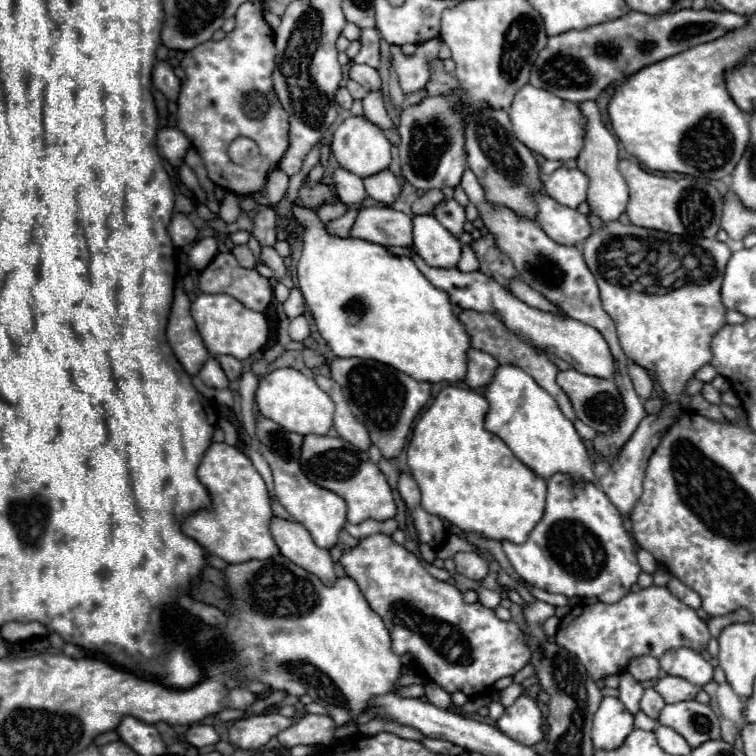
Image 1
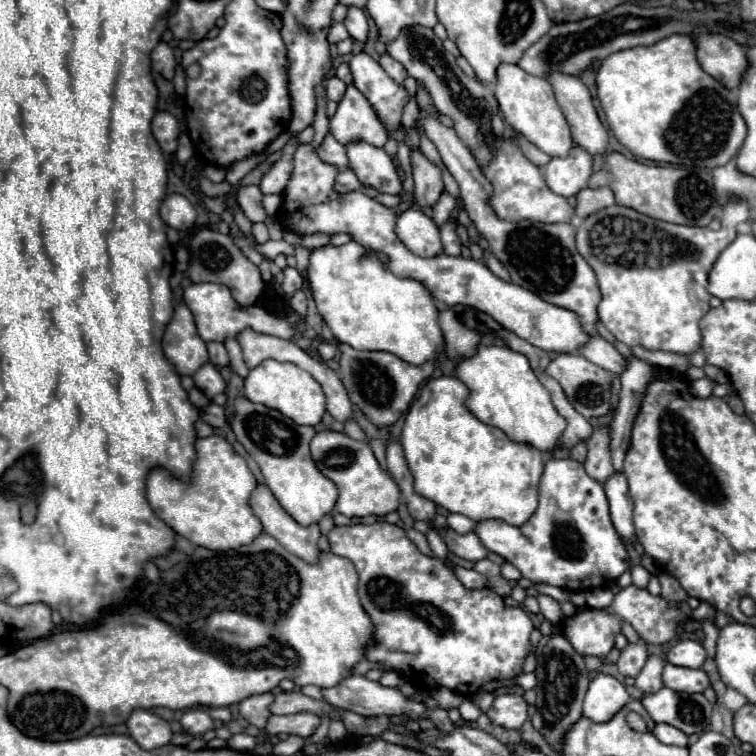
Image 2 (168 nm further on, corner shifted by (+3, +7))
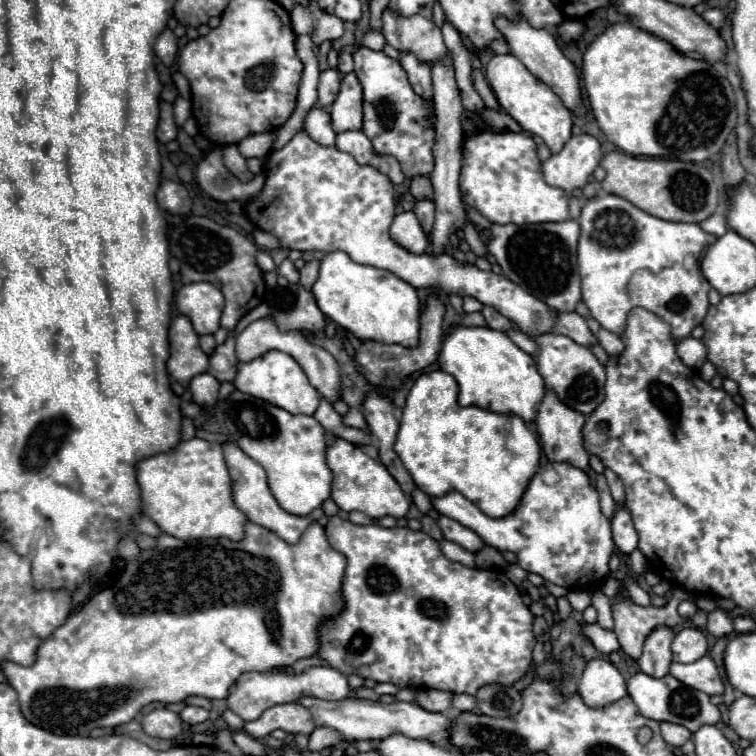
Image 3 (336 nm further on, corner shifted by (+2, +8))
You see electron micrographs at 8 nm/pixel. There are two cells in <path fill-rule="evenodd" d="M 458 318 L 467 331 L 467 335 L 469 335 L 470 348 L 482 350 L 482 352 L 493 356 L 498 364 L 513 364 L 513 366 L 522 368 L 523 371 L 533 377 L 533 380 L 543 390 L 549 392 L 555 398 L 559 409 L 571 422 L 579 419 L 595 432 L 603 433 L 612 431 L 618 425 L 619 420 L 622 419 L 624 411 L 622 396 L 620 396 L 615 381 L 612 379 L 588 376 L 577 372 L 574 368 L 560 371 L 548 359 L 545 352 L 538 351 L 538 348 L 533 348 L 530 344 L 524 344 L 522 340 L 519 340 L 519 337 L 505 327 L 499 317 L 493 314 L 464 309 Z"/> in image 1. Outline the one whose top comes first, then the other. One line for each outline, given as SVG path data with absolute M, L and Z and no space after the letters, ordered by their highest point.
M464 309L458 318L467 331L467 335L469 335L470 348L482 350L482 352L493 356L498 364L513 364L513 366L522 368L523 371L533 377L533 380L535 380L543 390L549 392L549 394L555 398L559 409L568 420L571 420L571 422L577 420L577 415L575 415L569 397L567 397L567 394L565 394L563 389L557 384L556 377L560 369L548 359L545 352L538 351L538 348L533 348L530 344L524 344L522 340L519 340L519 337L515 336L513 332L510 332L510 330L505 327L505 324L499 320L499 317L493 314L478 313L474 312L474 310Z
M574 368L559 371L556 377L559 387L567 394L571 405L574 408L577 419L583 424L590 426L595 432L603 433L612 431L618 425L624 411L622 396L612 379L599 378L597 376L588 376L577 372Z

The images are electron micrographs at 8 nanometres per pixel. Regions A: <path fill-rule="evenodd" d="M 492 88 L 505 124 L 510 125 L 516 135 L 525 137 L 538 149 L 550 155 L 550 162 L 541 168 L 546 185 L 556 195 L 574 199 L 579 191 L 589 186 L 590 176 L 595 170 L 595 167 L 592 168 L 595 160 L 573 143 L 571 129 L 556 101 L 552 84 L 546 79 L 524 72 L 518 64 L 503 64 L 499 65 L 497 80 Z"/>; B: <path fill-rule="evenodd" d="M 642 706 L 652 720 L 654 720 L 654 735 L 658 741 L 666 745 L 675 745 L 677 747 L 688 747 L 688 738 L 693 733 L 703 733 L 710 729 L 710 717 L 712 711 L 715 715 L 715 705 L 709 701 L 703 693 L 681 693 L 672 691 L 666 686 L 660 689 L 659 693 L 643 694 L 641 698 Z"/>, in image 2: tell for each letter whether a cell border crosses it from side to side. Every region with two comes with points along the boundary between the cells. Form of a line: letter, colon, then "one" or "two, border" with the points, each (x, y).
A: two, border (575, 146), (563, 157), (552, 156), (550, 158)
B: two, border (655, 724), (666, 722), (679, 728), (688, 736)

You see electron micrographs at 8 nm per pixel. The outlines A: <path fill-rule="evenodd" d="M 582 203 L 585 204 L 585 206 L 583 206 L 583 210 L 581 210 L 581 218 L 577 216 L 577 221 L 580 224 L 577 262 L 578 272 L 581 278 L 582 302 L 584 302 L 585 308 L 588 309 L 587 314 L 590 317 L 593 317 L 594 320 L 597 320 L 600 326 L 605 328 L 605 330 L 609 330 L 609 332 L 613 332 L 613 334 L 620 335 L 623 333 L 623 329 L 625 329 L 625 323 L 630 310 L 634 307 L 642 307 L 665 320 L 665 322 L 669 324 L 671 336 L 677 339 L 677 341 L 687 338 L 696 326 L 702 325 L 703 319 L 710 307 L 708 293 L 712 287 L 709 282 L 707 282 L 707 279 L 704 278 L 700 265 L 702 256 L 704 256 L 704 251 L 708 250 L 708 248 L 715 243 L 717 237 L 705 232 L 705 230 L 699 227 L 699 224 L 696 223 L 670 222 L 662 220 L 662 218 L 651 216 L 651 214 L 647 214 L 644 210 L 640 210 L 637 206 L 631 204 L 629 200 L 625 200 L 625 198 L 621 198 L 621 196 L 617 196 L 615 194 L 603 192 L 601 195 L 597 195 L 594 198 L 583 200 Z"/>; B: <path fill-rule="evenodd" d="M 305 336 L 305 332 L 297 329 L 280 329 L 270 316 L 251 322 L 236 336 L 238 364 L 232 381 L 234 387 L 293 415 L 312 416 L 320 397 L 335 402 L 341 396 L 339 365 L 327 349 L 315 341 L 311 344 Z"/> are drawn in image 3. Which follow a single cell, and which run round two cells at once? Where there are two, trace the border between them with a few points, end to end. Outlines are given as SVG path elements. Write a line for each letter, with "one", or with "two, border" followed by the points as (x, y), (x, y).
A: one
B: two, border (238, 361), (251, 359), (265, 353), (269, 349), (284, 351), (294, 359), (320, 396)

